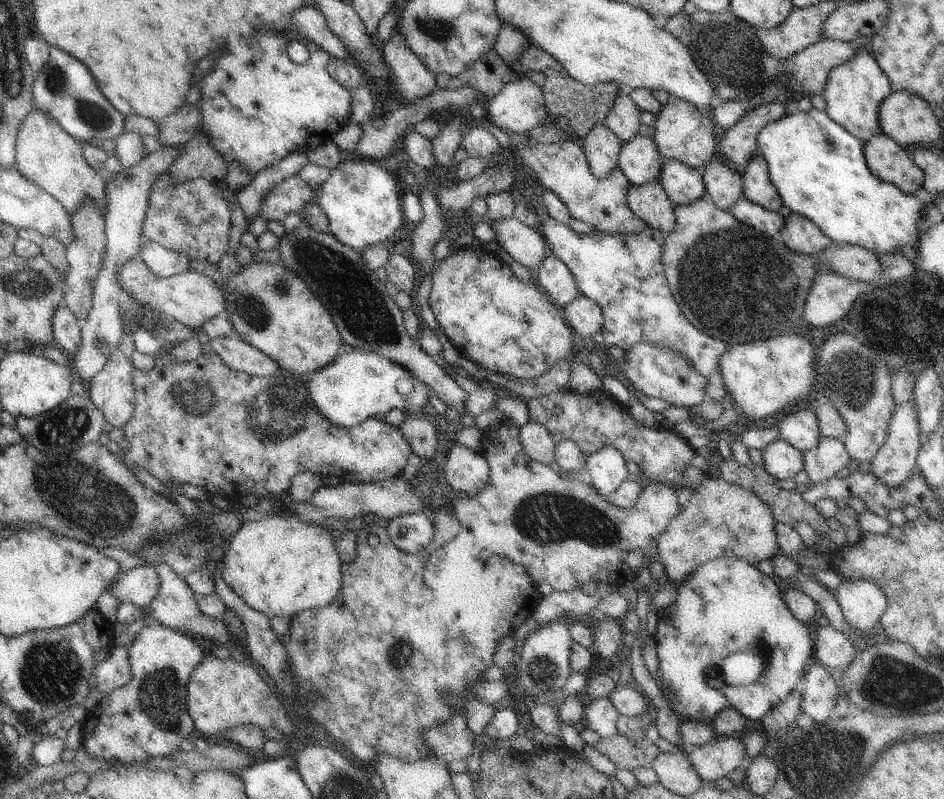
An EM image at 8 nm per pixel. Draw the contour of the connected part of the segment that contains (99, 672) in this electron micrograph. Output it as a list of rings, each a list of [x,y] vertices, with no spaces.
[[[112,646],[111,655],[94,670],[96,687],[104,696],[132,680],[128,646]]]

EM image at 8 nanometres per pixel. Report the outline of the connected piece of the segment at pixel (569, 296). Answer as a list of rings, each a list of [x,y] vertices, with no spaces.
[[[550,252],[536,268],[535,280],[540,290],[559,308],[580,295],[570,269]]]

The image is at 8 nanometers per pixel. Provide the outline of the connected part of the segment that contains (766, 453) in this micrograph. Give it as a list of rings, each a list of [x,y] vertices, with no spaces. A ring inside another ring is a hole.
[[[784,439],[769,444],[763,451],[763,467],[776,479],[794,478],[803,470],[803,452]]]

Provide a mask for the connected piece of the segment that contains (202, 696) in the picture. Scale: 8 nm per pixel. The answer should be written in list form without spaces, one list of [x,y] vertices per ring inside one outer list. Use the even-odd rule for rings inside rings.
[[[209,655],[197,666],[187,684],[187,709],[192,717],[195,734],[205,737],[223,734],[227,728],[240,725],[259,726],[263,731],[275,726],[285,736],[293,732],[281,699],[261,670],[249,661],[237,662],[232,657],[218,659]]]

